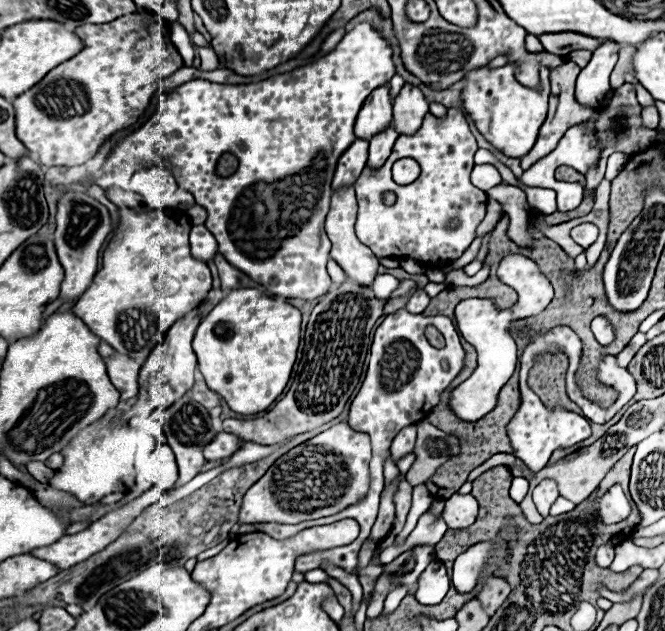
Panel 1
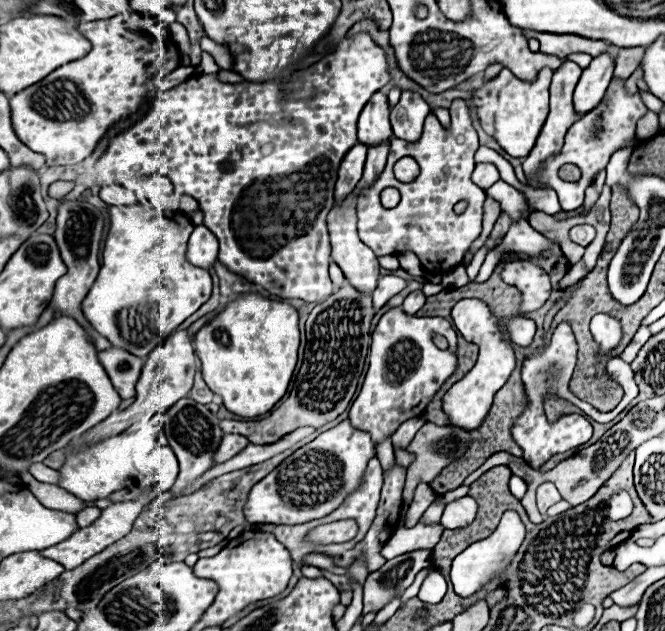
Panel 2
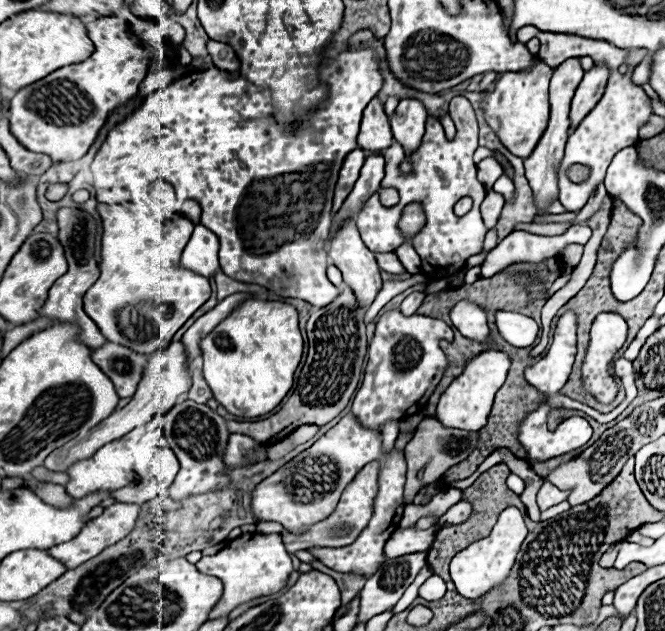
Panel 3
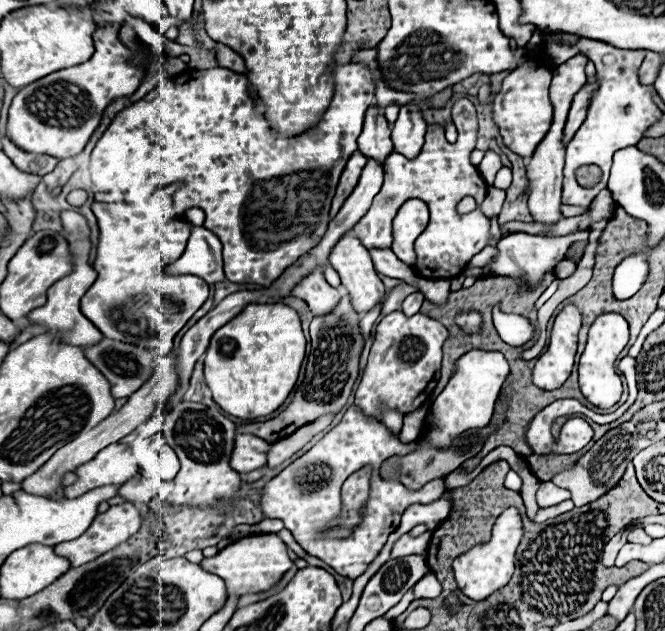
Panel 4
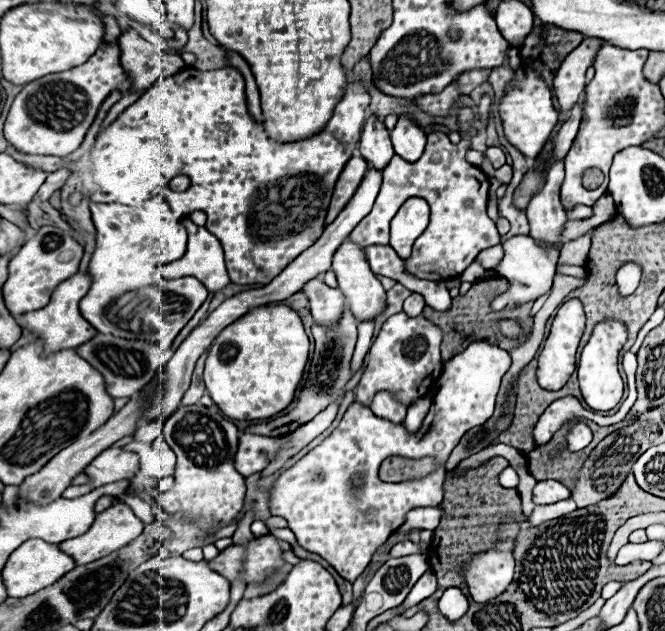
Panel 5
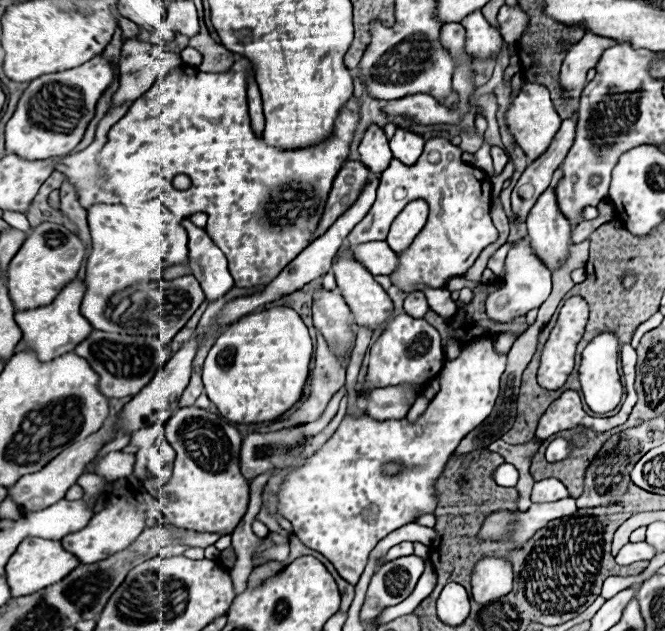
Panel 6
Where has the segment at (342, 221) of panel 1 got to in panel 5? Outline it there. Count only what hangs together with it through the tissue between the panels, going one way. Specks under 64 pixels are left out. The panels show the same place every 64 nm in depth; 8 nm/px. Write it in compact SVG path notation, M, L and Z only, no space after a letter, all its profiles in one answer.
M346 240L346 242L336 250L336 254L334 254L332 270L334 270L334 274L336 274L338 288L344 292L346 304L348 304L350 312L356 316L358 322L374 320L374 318L378 318L378 316L386 310L386 290L382 288L380 280L372 274L368 262L364 260L362 248L360 248L358 244L352 244L350 240Z

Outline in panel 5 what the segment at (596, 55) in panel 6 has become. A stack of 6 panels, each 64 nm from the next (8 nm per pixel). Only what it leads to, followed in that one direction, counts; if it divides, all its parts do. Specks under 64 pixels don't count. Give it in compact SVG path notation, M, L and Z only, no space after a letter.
M584 38L578 48L574 48L566 60L562 62L560 70L556 72L554 80L554 94L560 102L560 124L568 118L568 110L578 102L580 94L584 92L586 70L594 64L594 58L602 46L602 40Z

